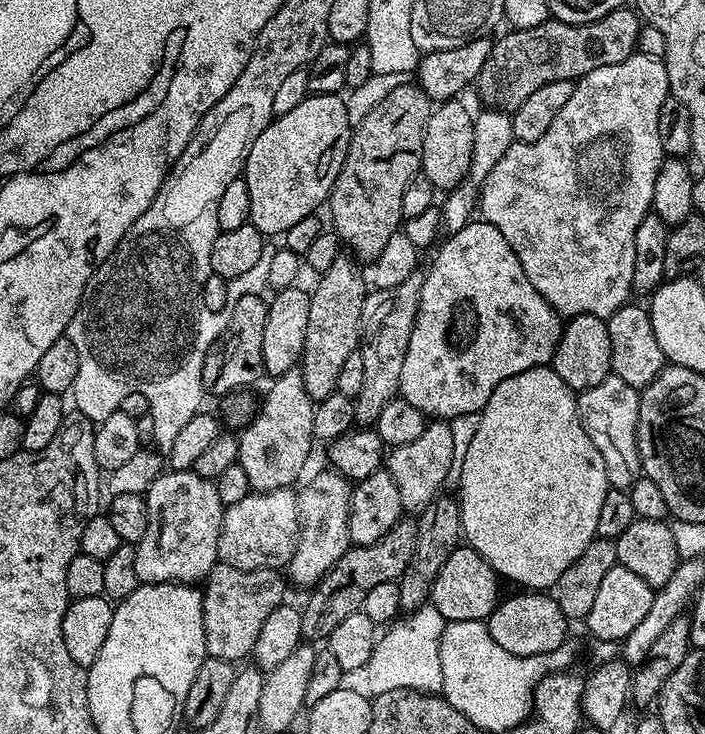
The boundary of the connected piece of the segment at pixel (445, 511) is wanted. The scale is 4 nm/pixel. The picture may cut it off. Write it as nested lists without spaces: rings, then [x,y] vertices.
[[[441,494],[436,496],[426,510],[419,513],[416,520],[418,538],[414,542],[414,558],[410,558],[410,566],[400,575],[400,606],[404,610],[419,608],[429,599],[434,578],[438,578],[438,570],[442,570],[446,558],[455,548],[461,547],[462,529],[460,527],[460,505],[455,495]]]

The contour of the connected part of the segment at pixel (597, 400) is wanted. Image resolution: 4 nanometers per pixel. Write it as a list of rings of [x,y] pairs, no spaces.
[[[609,375],[598,382],[598,386],[590,386],[576,398],[578,418],[598,454],[602,454],[602,462],[606,462],[606,478],[613,488],[631,488],[635,480],[640,479],[640,455],[636,431],[638,430],[638,414],[640,413],[641,389],[622,382],[622,378]]]

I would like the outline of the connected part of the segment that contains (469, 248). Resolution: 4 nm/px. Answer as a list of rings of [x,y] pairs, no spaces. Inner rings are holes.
[[[476,218],[462,230],[451,233],[447,239],[441,246],[440,253],[433,258],[432,265],[424,272],[424,285],[416,315],[418,326],[414,326],[410,334],[410,346],[406,346],[406,362],[402,362],[400,379],[399,395],[410,402],[414,410],[423,412],[428,418],[451,418],[483,412],[498,382],[506,382],[506,378],[514,378],[514,374],[522,374],[522,370],[551,365],[562,331],[560,313],[553,310],[550,302],[546,302],[546,298],[542,298],[534,286],[530,286],[522,270],[522,262],[518,262],[514,250],[510,250],[510,242],[502,238],[493,224],[483,218]],[[464,296],[476,302],[480,326],[468,330],[462,344],[444,344],[442,326],[448,316],[448,308]],[[444,346],[454,348],[456,352],[446,354]]]

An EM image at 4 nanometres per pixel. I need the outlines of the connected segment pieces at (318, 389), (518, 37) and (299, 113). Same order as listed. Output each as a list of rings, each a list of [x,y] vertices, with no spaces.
[[[347,255],[337,256],[328,270],[319,273],[317,280],[320,281],[316,289],[310,292],[310,323],[306,326],[306,342],[298,370],[304,375],[306,394],[310,394],[313,402],[325,400],[331,392],[336,391],[342,365],[360,347],[360,319],[366,295],[366,280],[362,268],[360,272],[361,265],[351,255]]]
[[[625,6],[589,24],[567,24],[549,18],[538,26],[508,30],[500,41],[493,43],[486,66],[482,66],[474,81],[474,89],[489,109],[511,114],[546,82],[575,82],[590,74],[590,70],[598,70],[598,66],[626,62],[637,51],[641,27],[641,17]]]
[[[310,94],[302,103],[294,106],[290,114],[275,117],[248,147],[242,178],[250,190],[250,222],[264,237],[283,237],[290,226],[295,226],[302,222],[302,218],[313,215],[317,211],[316,207],[329,199],[334,182],[342,170],[342,162],[348,153],[354,131],[354,120],[348,117],[348,108],[340,99],[336,94]]]

